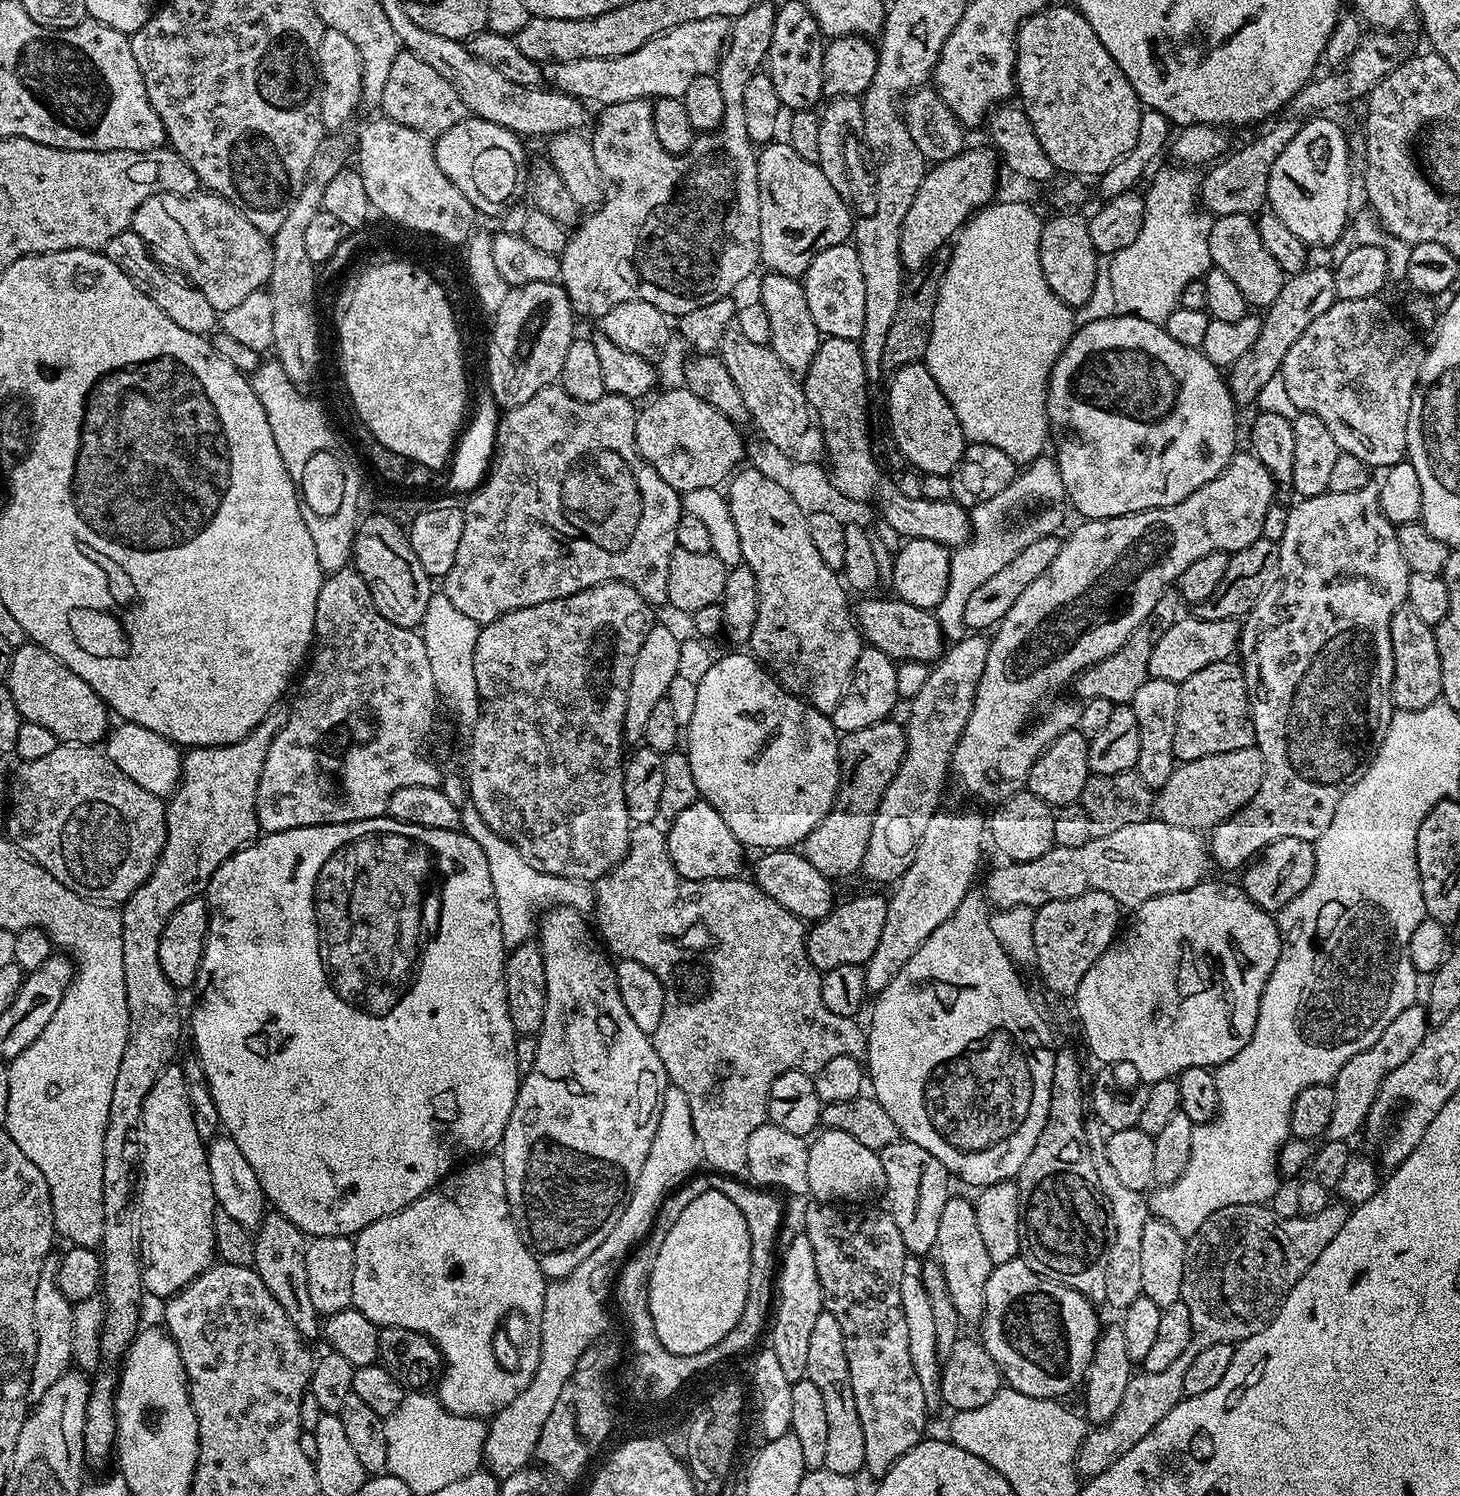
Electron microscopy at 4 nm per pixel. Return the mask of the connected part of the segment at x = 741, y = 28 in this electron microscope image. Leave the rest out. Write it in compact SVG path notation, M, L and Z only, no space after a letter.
M758 2L731 21L728 42L720 56L720 67L714 73L722 86L722 102L726 105L726 114L722 114L722 122L716 127L716 131L697 135L690 150L681 156L672 156L656 143L654 114L647 99L631 99L630 102L609 104L599 109L600 121L590 133L590 141L601 178L610 191L599 207L589 211L576 225L569 235L567 246L558 256L558 280L570 298L573 312L581 317L599 318L614 310L618 302L637 300L658 306L658 310L662 310L669 318L679 318L690 314L690 310L698 310L698 306L729 299L733 295L732 291L755 270L756 264L758 268L761 263L760 191L758 180L752 180L752 176L740 176L740 224L724 224L724 228L712 228L708 236L704 236L704 232L688 232L688 228L676 228L684 212L672 207L672 216L660 216L660 204L671 204L671 196L678 192L681 185L679 178L685 173L697 173L702 168L700 162L716 162L716 158L710 158L714 154L734 154L734 140L732 150L722 148L726 146L726 130L740 132L742 128L746 128L746 85L765 63L770 50L770 38L774 34L776 10L775 3Z

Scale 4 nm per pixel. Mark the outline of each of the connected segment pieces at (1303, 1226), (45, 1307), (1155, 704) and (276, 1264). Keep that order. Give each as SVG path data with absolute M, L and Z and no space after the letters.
M1332 1202L1326 1210L1322 1210L1322 1214L1278 1218L1278 1214L1274 1214L1271 1207L1263 1204L1235 1204L1210 1214L1210 1218L1202 1222L1200 1229L1186 1240L1186 1262L1180 1299L1190 1310L1191 1346L1182 1354L1178 1354L1178 1358L1170 1362L1167 1370L1132 1375L1130 1386L1126 1386L1126 1395L1122 1397L1122 1406L1118 1406L1114 1418L1085 1435L1084 1444L1076 1456L1077 1473L1081 1477L1091 1478L1110 1470L1110 1466L1114 1466L1114 1462L1118 1462L1118 1458L1122 1458L1126 1450L1138 1446L1138 1442L1142 1442L1142 1438L1146 1438L1146 1434L1150 1434L1150 1430L1154 1430L1154 1426L1158 1426L1158 1422L1162 1422L1162 1418L1166 1418L1166 1414L1174 1410L1176 1403L1185 1397L1182 1377L1190 1367L1190 1362L1194 1362L1197 1352L1215 1344L1235 1345L1261 1332L1276 1317L1288 1291L1304 1277L1310 1266L1314 1266L1314 1262L1318 1262L1318 1254L1322 1254L1322 1250L1326 1250L1326 1246L1334 1242L1338 1230L1346 1226L1349 1211L1349 1205Z
M53 1254L46 1258L42 1266L42 1274L38 1278L38 1286L34 1286L34 1334L36 1335L36 1349L34 1350L34 1370L30 1378L29 1397L33 1401L42 1398L54 1382L64 1372L69 1371L74 1364L74 1306L58 1290L58 1266L60 1256Z
M1149 678L1138 686L1131 706L1134 718L1138 718L1139 749L1138 762L1134 771L1140 775L1142 782L1153 790L1166 786L1170 774L1178 766L1174 754L1174 730L1178 727L1178 694L1180 685L1169 680Z
M272 1210L265 1215L260 1227L255 1229L254 1239L256 1242L254 1267L262 1282L266 1282L266 1290L270 1290L274 1298L278 1298L278 1306L286 1310L286 1318L294 1322L301 1336L319 1337L322 1332L322 1317L310 1298L309 1279L306 1278L306 1250L310 1243L309 1237L281 1212Z

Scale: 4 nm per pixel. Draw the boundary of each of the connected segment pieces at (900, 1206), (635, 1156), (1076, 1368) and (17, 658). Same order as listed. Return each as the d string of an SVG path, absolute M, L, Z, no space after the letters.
M903 1138L883 1148L880 1161L884 1171L884 1192L888 1196L886 1211L894 1218L894 1226L898 1226L905 1249L911 1255L912 1252L916 1256L924 1256L927 1252L929 1255L935 1249L938 1222L950 1195L950 1173L930 1150L922 1150L922 1146Z
M565 907L551 908L538 920L538 943L546 966L546 1018L542 1022L542 1030L536 1036L538 1054L534 1056L534 1066L529 1073L522 1076L518 1098L514 1102L510 1122L506 1122L504 1140L498 1149L500 1161L506 1170L506 1198L512 1207L512 1221L520 1231L524 1245L532 1251L538 1266L548 1278L571 1274L579 1264L586 1262L586 1258L590 1258L590 1254L594 1254L594 1250L598 1250L598 1246L602 1246L602 1242L606 1242L606 1238L610 1238L614 1226L618 1226L618 1218L622 1218L626 1211L626 1202L630 1202L630 1194L634 1194L634 1182L638 1182L638 1174L642 1174L646 1154L650 1154L650 1142L654 1142L658 1118L662 1118L664 1095L670 1087L668 1075L654 1050L649 1033L638 1030L638 1025L634 1018L630 1018L630 1013L622 1002L622 994L618 992L616 969L609 953L594 935L590 924L588 929L584 920L587 919L581 913Z
M1017 1258L993 1267L990 1282L986 1282L986 1306L978 1336L990 1358L994 1358L1000 1367L1000 1375L1007 1387L1030 1398L1064 1398L1067 1392L1072 1392L1075 1388L1077 1391L1083 1385L1096 1353L1102 1331L1102 1323L1096 1317L1096 1308L1097 1305L1087 1300L1078 1290L1039 1276L1027 1260Z
M29 642L13 651L6 687L10 690L14 703L18 705L18 714L22 714L24 721L38 722L38 726L46 726L46 730L50 730L50 734L54 734L57 741L96 746L107 737L110 731L110 723L108 724L110 709L104 703L104 699L94 694L94 690L89 684L82 682L82 678L78 678L74 670L67 668L58 658L54 658L54 654L38 647L37 644Z

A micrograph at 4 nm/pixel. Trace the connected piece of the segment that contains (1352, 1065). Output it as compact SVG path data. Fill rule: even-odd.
M1420 1002L1414 1003L1406 1010L1402 1010L1402 1014L1398 1014L1398 1018L1394 1018L1394 1022L1390 1022L1390 1026L1386 1026L1386 1030L1382 1030L1382 1034L1378 1038L1378 1042L1374 1042L1374 1046L1354 1054L1354 1058L1350 1058L1350 1062L1346 1062L1346 1066L1342 1066L1342 1070L1334 1081L1336 1090L1334 1118L1330 1118L1330 1126L1326 1133L1327 1139L1351 1141L1352 1135L1359 1128L1361 1131L1367 1125L1370 1106L1374 1102L1382 1082L1390 1073L1398 1070L1398 1066L1402 1066L1402 1062L1406 1062L1406 1058L1410 1058L1410 1054L1414 1054L1414 1050L1418 1050L1422 1038L1426 1038L1429 1031L1430 1025L1425 1005Z

